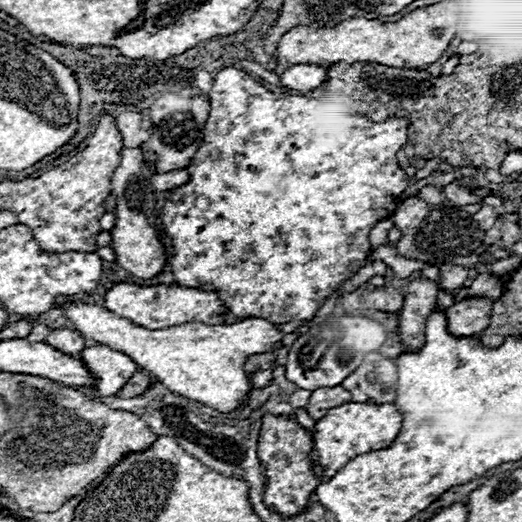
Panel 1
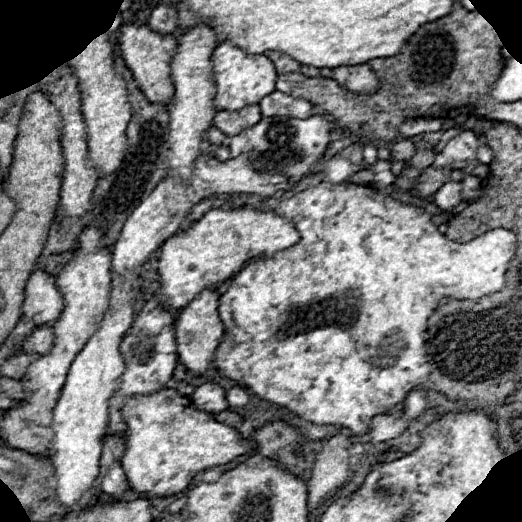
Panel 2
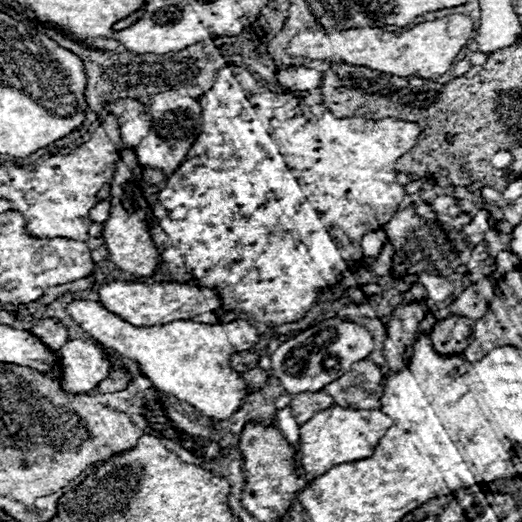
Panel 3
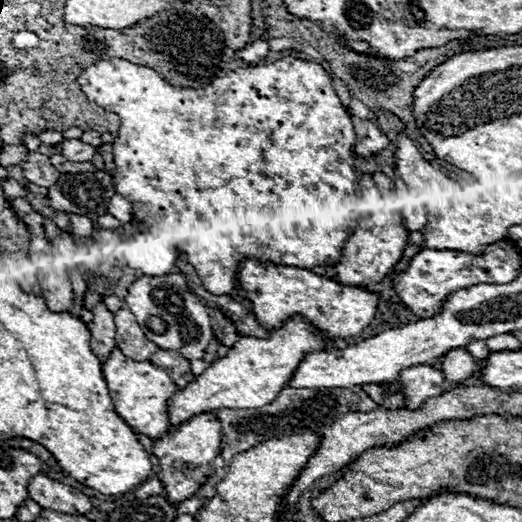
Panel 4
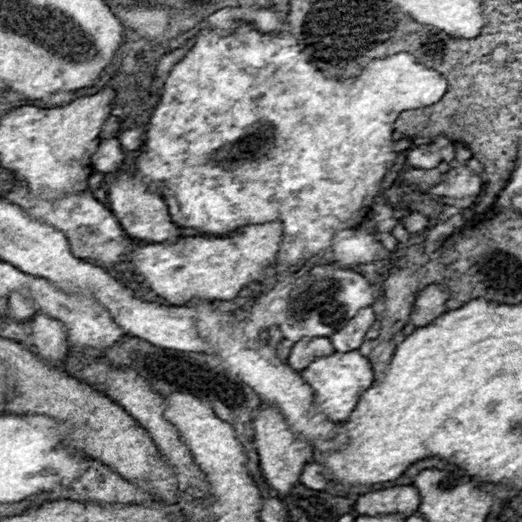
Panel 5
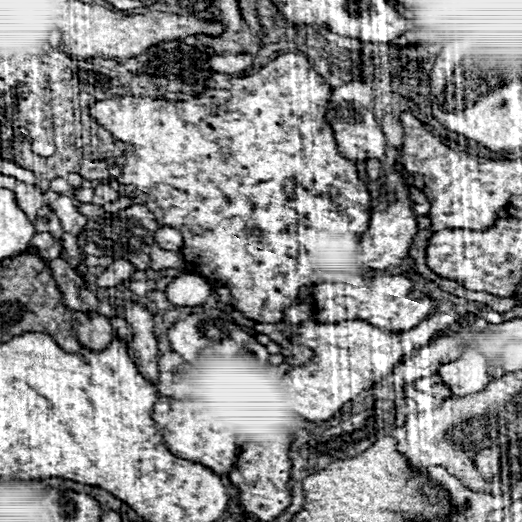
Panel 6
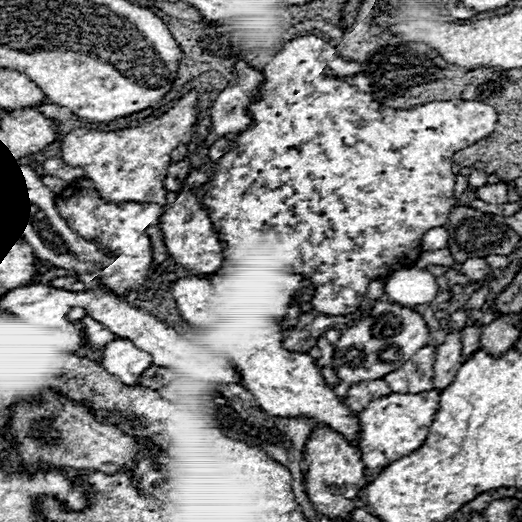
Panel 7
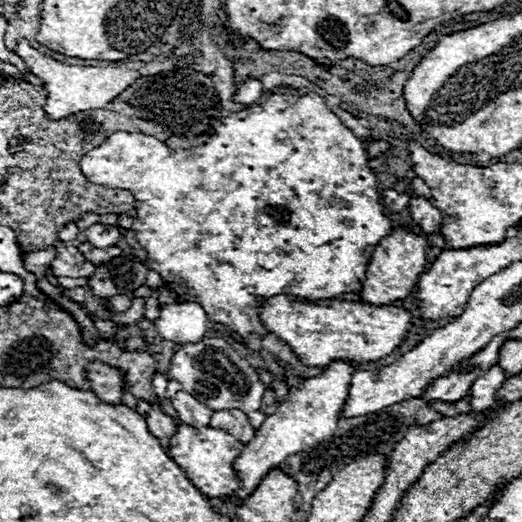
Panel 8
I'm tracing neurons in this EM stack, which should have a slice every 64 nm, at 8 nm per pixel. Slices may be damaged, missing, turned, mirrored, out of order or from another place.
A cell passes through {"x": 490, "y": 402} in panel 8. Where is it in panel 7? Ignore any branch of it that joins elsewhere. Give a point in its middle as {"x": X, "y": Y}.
{"x": 120, "y": 358}

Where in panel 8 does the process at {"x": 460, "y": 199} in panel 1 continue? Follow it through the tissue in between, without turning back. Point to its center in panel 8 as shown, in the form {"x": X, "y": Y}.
{"x": 101, "y": 236}

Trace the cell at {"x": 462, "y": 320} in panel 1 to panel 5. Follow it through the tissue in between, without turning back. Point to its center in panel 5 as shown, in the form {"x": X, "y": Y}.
{"x": 430, "y": 302}

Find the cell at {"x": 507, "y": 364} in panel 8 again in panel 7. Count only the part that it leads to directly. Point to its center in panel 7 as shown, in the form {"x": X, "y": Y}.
{"x": 97, "y": 337}

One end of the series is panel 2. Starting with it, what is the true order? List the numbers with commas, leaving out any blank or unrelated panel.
2, 5, 8, 4, 7, 6, 3, 1

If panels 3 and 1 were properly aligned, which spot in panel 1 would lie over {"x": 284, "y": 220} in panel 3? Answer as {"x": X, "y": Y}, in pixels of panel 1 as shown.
{"x": 290, "y": 218}

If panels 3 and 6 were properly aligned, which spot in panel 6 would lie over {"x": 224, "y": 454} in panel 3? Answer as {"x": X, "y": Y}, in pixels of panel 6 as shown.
{"x": 313, "y": 450}

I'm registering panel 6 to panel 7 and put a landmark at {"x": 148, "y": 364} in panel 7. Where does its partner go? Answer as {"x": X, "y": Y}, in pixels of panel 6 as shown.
{"x": 448, "y": 378}

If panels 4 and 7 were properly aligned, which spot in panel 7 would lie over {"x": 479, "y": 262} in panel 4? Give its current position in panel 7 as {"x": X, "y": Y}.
{"x": 104, "y": 211}

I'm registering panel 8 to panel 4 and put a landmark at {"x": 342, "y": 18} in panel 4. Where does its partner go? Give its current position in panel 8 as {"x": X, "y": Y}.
{"x": 321, "y": 39}

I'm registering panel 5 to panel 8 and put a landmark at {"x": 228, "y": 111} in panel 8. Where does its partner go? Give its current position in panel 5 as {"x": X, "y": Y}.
{"x": 295, "y": 38}

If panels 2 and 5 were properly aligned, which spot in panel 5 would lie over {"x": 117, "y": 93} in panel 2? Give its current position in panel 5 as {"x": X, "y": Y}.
{"x": 234, "y": 450}

